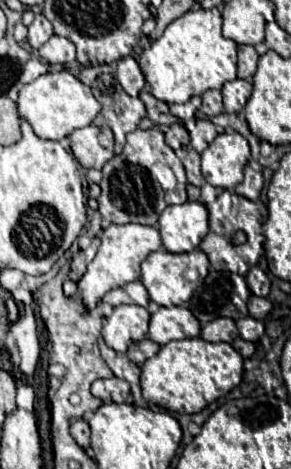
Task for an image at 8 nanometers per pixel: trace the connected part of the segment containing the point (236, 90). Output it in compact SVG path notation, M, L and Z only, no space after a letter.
M233 80L233 82L227 82L221 90L223 94L223 104L225 104L225 112L229 114L237 114L245 108L249 96L251 96L251 82L247 80Z

